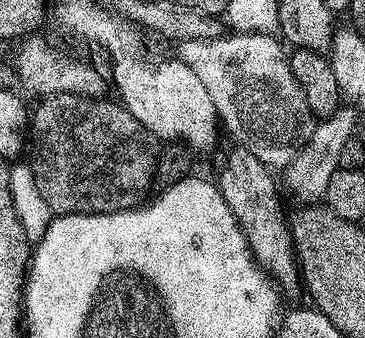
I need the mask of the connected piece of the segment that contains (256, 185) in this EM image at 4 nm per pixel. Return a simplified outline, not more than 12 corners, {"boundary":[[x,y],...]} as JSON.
{"boundary":[[231,146],[217,178],[254,258],[300,290],[272,170]]}

